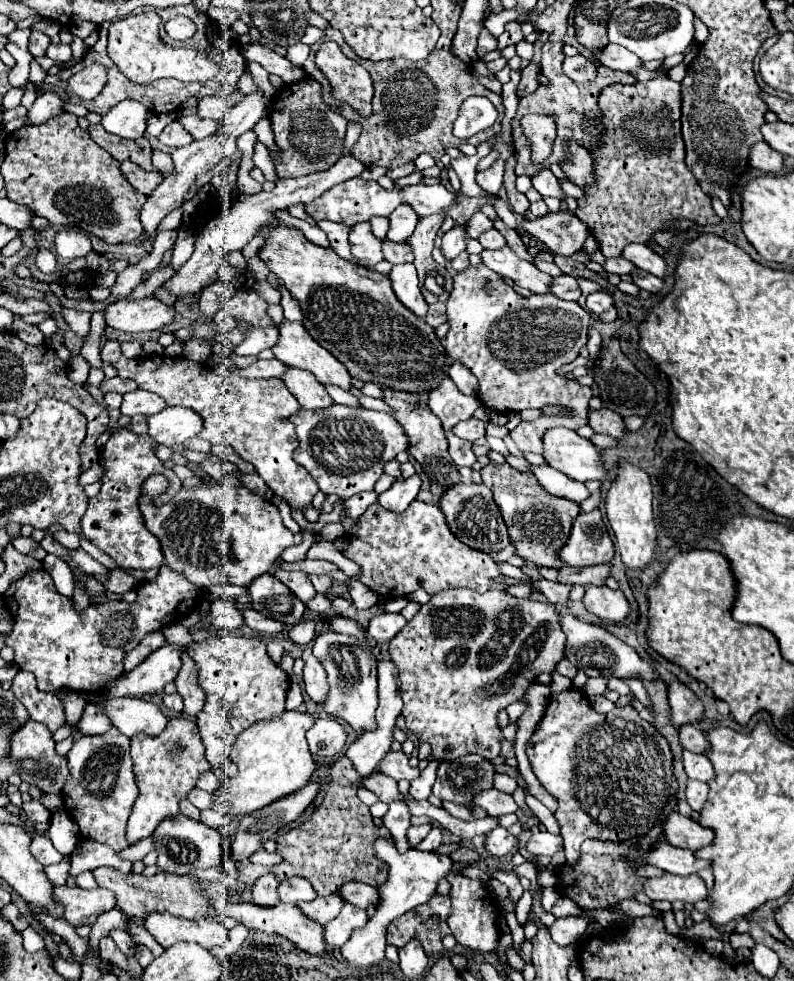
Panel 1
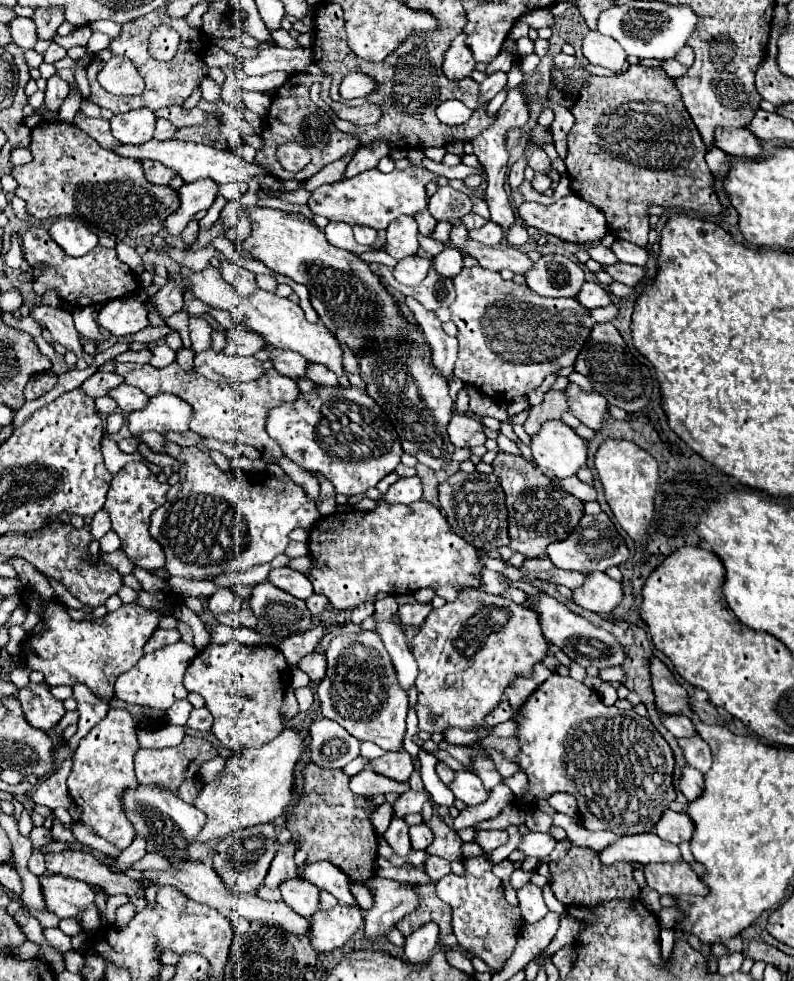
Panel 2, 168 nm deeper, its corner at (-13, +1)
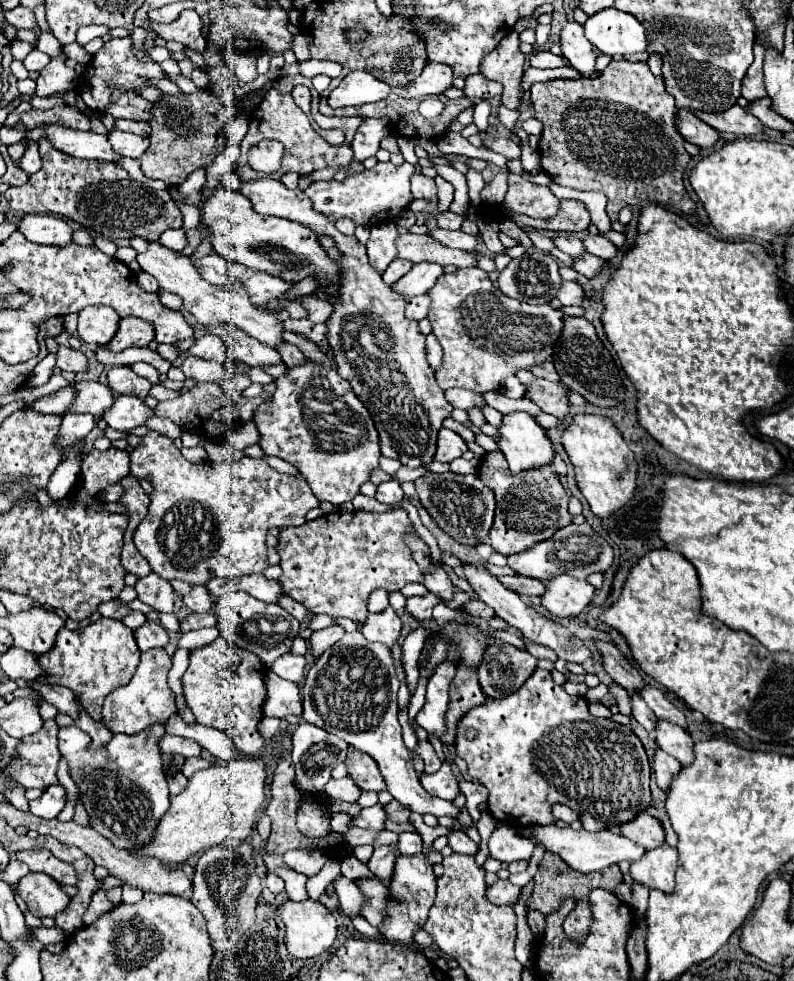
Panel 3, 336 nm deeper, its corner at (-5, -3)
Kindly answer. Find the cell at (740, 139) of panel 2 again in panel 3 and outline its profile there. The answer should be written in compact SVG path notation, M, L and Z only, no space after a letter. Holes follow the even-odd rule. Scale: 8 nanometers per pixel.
M676 110L676 124L682 138L700 148L712 148L718 140L718 132L708 124L704 124L700 118L696 118L692 112Z

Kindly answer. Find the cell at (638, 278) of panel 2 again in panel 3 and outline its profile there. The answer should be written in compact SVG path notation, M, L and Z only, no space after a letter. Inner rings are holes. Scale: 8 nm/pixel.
M588 254L588 256L578 256L578 258L574 258L574 266L572 266L572 268L574 268L578 274L586 276L586 278L594 278L594 276L598 276L598 272L604 270L606 266L608 266L606 260Z

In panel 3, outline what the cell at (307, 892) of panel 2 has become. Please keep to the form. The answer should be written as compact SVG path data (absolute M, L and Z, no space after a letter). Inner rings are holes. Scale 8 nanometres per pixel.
M266 874L266 888L270 890L270 892L274 892L274 894L282 894L284 892L284 880L280 878L280 876L276 876L276 874Z

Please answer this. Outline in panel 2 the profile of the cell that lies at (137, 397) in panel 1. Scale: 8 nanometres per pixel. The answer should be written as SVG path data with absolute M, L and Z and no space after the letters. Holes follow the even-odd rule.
M122 384L120 388L114 388L108 396L112 396L118 402L118 408L124 414L130 414L130 412L134 412L138 408L144 408L146 400L150 400L150 396L146 396L140 388L126 386L126 384Z

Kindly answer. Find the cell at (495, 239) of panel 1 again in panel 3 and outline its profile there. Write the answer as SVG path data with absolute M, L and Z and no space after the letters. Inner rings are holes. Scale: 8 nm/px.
M432 230L428 232L428 236L434 236L434 240L438 240L440 244L446 244L448 248L458 248L458 250L474 250L476 248L476 238L470 234L464 234L462 230L456 232L448 232L448 230Z

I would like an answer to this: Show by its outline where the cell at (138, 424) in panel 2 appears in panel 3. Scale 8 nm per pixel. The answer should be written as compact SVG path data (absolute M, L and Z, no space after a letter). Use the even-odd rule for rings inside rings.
M118 396L102 418L114 430L132 430L136 426L144 426L150 416L154 416L154 410L148 408L140 398Z

